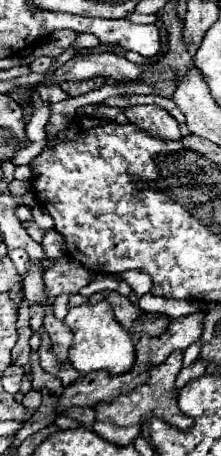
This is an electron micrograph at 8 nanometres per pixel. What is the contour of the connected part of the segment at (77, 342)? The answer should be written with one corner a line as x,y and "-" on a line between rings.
108,301
100,303
84,303
80,307
72,307
68,315
64,317
64,323
72,329
74,341
68,351
68,361
72,367
80,373
92,373
92,371
110,371
112,375
126,373
132,367
134,361
134,341
128,331
116,321
112,313
112,305

